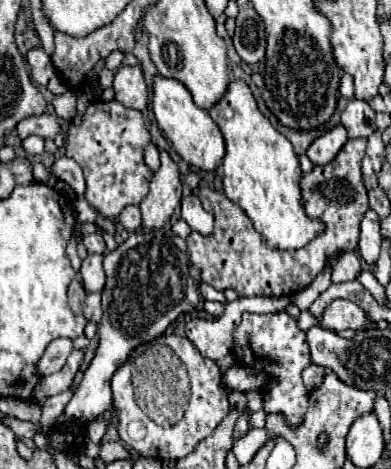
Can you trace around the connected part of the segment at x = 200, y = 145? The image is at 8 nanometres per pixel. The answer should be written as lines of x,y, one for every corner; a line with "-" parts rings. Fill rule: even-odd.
155,77
153,83
153,113
157,119
159,129
163,131
165,139
171,143
171,147
177,151
177,155
187,161
189,165
201,169
201,171
215,171
225,155
225,141
215,125
215,121
209,117
209,113
193,103
191,93
187,87
175,79

